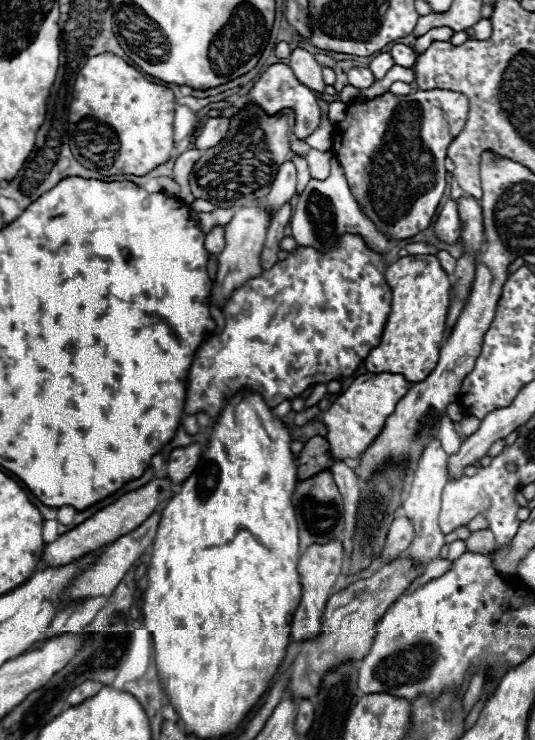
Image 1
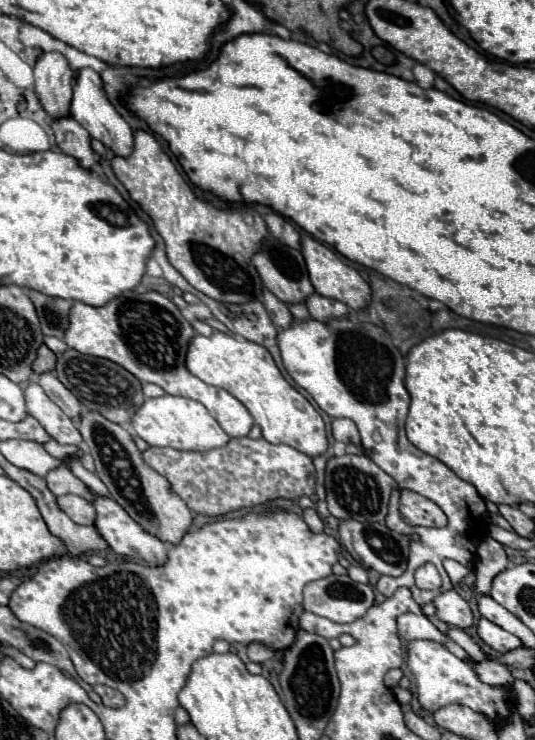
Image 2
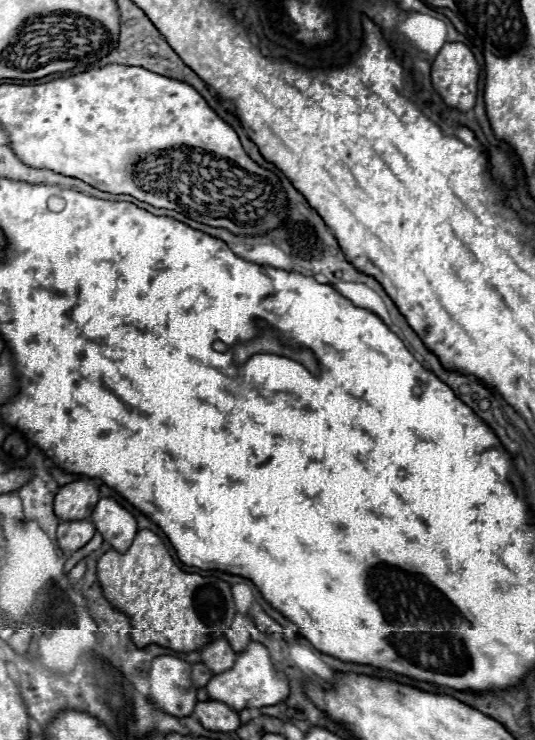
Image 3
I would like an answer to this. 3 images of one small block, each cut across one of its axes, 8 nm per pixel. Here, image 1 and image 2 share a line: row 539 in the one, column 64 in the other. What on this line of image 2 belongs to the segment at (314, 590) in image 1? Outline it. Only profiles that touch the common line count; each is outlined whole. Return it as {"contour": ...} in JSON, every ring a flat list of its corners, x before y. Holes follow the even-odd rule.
{"contour":[[124,292,122,296,110,300,104,306,90,306,84,302,76,302,70,310,70,326,66,330,66,344,82,354,102,356,106,360,114,360,122,364,130,374,138,376,138,380,152,382,160,386,166,394,184,396,198,400,206,406,206,410,216,418,222,430,232,436,240,438,246,436,254,424,250,412,242,402,238,402,232,394,222,388,210,386,200,378,192,376,186,368,186,352,188,342,194,336,192,324,182,316,178,306,158,294,158,292]]}

